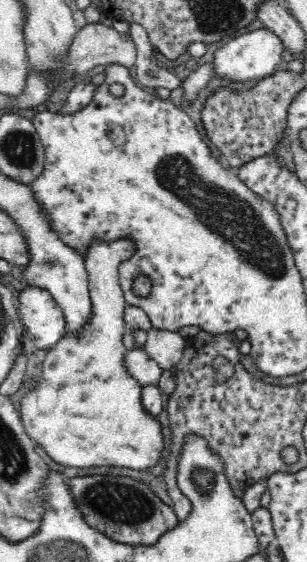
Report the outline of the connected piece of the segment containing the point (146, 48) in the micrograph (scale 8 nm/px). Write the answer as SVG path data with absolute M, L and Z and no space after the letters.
M130 24L132 42L136 48L136 79L142 87L176 89L182 85L182 81L174 70L165 68L153 58L152 44L148 40L148 34L142 26Z

